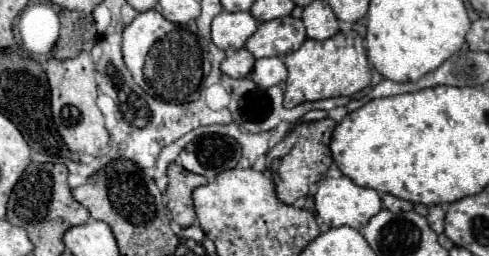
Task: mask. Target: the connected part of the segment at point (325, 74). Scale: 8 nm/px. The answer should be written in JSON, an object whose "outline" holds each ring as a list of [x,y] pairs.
{"outline":[[[338,32],[328,40],[306,40],[298,50],[288,52],[286,58],[288,80],[284,92],[284,106],[294,108],[308,100],[322,100],[334,96],[352,96],[370,84],[370,66],[364,40],[358,32]]]}

